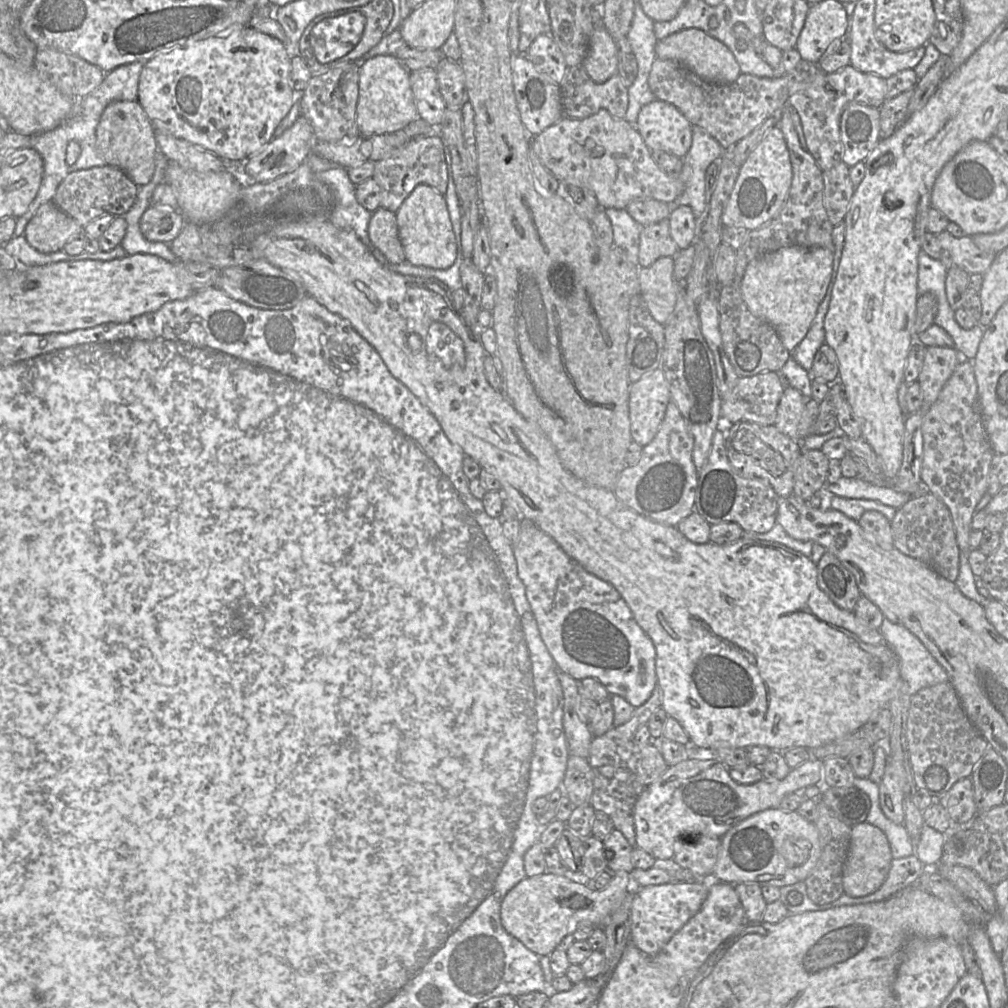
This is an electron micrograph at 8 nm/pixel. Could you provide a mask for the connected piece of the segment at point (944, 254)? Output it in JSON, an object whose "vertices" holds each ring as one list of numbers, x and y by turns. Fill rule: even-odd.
{"vertices":[[946,230,936,237,941,247,940,261,947,269,959,267,970,275,983,275,997,255,979,249,970,236,956,238]]}

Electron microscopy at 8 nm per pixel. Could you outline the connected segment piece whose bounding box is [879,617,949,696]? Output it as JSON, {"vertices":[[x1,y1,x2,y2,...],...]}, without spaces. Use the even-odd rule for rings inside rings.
{"vertices":[[884,617,879,630,899,659,901,678,907,682,910,696,922,688,949,682,945,669,906,627]]}

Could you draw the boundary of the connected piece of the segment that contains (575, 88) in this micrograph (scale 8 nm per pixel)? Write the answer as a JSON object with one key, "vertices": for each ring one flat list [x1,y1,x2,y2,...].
{"vertices":[[581,64,568,68,559,87,564,116,574,119,584,119,596,114,601,109,607,110,615,118,624,119,626,115,628,108,628,88,624,86,618,73,612,75,606,82,597,84,590,79]]}

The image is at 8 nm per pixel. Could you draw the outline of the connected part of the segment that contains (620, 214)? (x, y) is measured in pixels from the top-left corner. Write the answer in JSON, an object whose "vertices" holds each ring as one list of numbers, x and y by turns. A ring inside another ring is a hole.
{"vertices":[[604,209,608,216,612,229,614,245,622,248,629,259,638,264,640,234,642,227,627,212,626,209]]}

